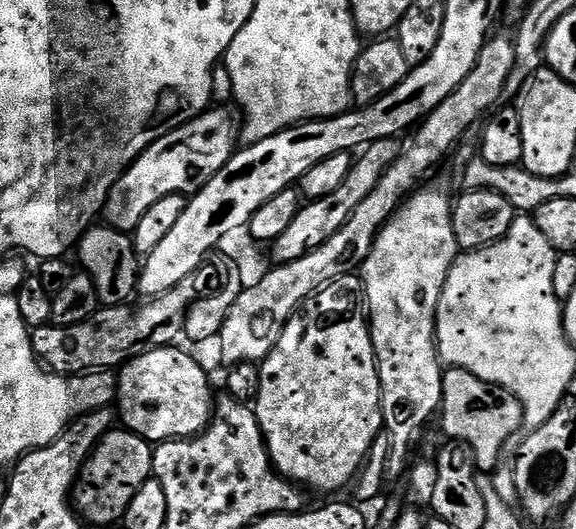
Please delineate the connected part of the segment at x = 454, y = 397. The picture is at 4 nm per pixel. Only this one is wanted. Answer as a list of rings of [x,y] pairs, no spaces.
[[[447,368],[443,373],[443,402],[441,405],[441,417],[443,416],[443,432],[446,439],[451,442],[462,442],[468,444],[475,455],[475,466],[480,473],[491,474],[500,467],[499,455],[503,452],[503,447],[511,440],[511,435],[518,428],[524,427],[523,407],[521,402],[509,390],[499,388],[496,384],[485,382],[469,370],[460,368]]]

